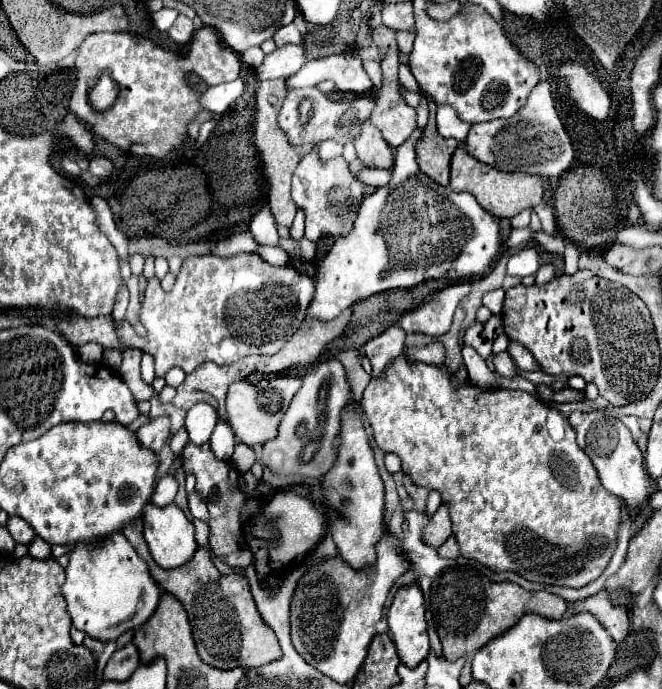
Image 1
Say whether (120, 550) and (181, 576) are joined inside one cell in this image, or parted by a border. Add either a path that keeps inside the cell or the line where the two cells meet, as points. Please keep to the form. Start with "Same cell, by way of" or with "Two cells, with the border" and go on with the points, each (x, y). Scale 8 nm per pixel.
Two cells, with the border (122, 532), (127, 541), (135, 548), (137, 555), (148, 565), (151, 577), (158, 583), (162, 592)

